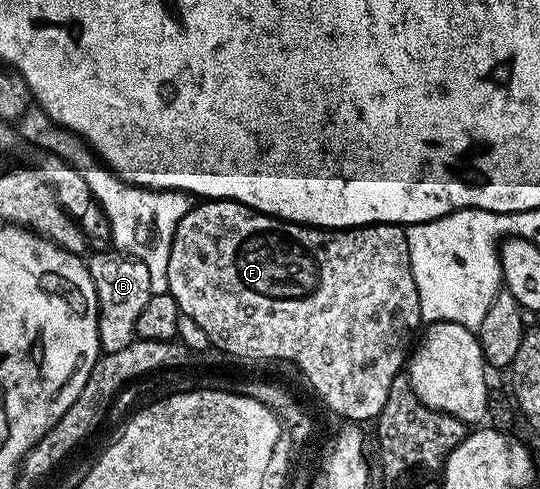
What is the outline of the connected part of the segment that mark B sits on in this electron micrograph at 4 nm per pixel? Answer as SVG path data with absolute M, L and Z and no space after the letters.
M118 250L110 251L99 252L86 261L89 274L95 279L95 293L99 299L99 347L103 352L125 350L125 346L136 339L137 318L153 294L145 262L134 260Z

